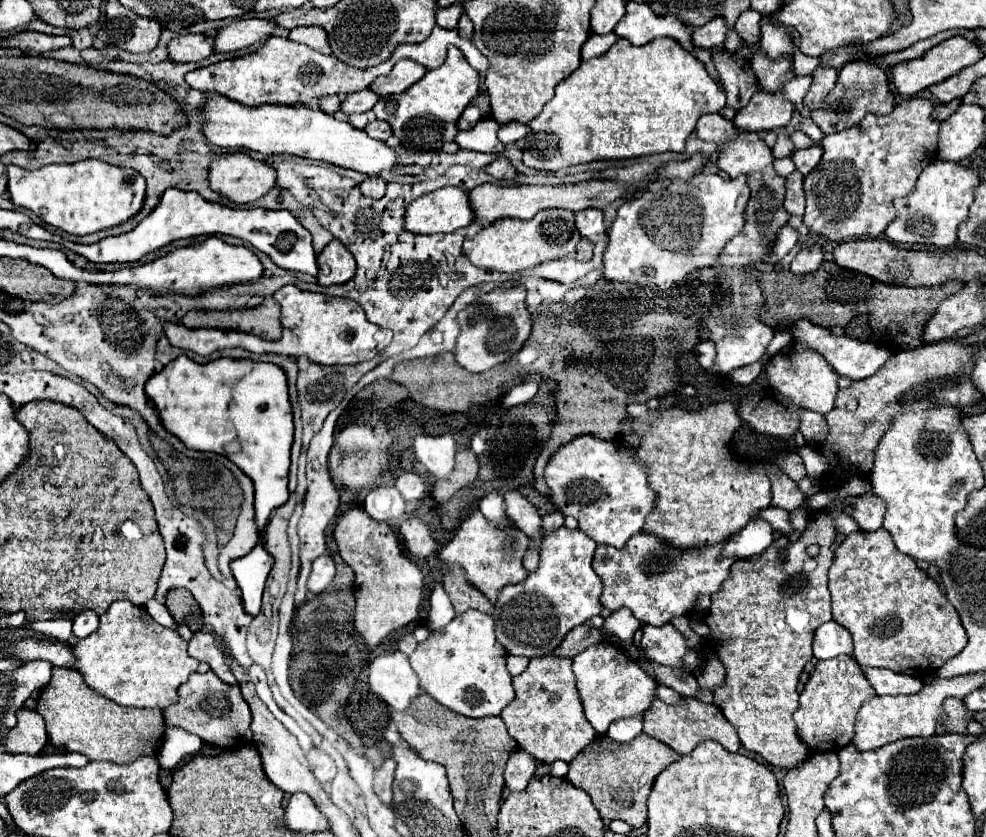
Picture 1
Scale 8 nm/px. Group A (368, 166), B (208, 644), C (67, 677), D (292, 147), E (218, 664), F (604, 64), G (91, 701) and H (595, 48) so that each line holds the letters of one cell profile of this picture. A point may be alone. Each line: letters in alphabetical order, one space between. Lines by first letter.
A D
B E
C G
F
H

